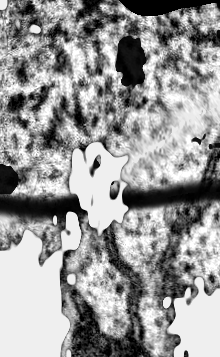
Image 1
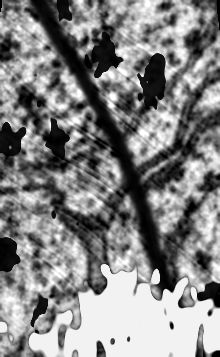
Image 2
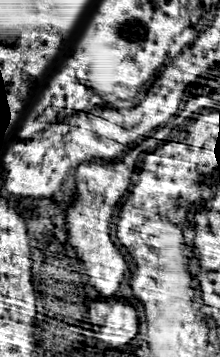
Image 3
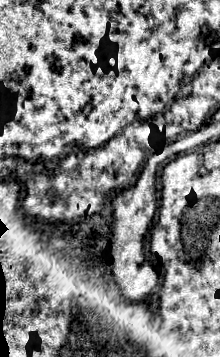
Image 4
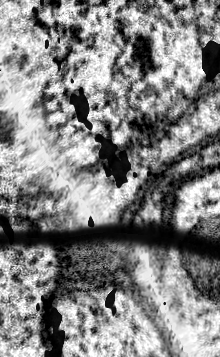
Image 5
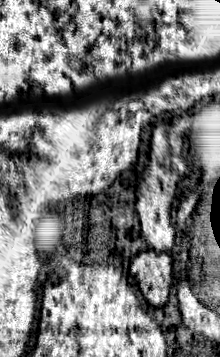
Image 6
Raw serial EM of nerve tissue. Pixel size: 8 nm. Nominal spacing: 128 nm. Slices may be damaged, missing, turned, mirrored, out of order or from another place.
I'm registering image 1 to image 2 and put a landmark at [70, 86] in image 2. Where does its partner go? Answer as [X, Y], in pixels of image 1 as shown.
[57, 142]

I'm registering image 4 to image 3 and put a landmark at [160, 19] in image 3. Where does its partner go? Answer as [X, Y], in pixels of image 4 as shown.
[178, 38]

